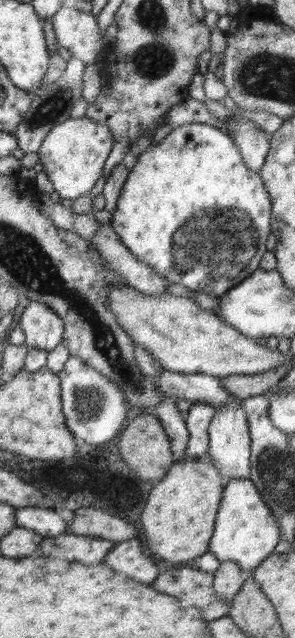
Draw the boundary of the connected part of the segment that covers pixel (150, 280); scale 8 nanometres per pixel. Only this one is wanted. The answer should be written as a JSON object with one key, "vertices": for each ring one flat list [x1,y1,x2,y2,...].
{"vertices":[[97,222,98,229,93,235,92,242,99,256,103,258,103,264,107,263,113,270,116,270,126,283,149,296,163,296,168,292,167,280,159,276,150,266,137,260,133,253,119,240,119,235,113,230,112,224,105,227]]}

